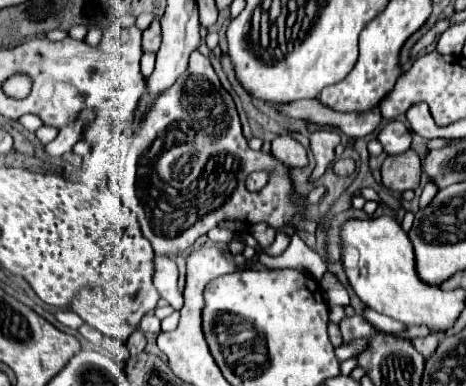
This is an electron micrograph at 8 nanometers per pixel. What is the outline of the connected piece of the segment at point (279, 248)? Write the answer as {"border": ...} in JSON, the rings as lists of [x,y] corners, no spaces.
{"border":[[[277,233],[277,239],[267,249],[263,249],[263,251],[267,255],[271,255],[271,257],[277,257],[277,255],[281,255],[287,249],[287,245],[289,245],[289,237],[285,233]]]}

